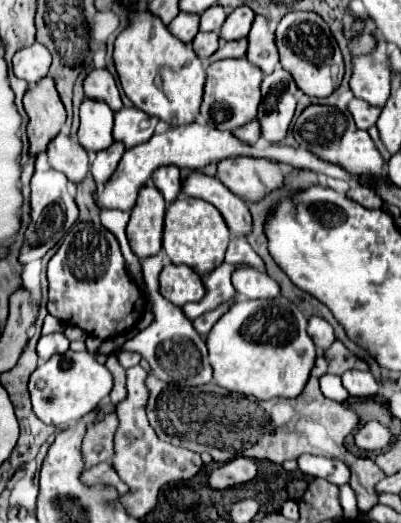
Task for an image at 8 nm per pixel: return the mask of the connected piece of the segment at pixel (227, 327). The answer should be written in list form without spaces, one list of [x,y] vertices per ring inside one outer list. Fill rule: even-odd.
[[[284,296],[272,300],[240,300],[234,304],[218,324],[210,330],[206,338],[210,364],[214,368],[214,382],[232,392],[244,392],[246,396],[256,396],[260,400],[270,398],[296,398],[310,376],[316,360],[316,346],[308,336],[308,318]]]

